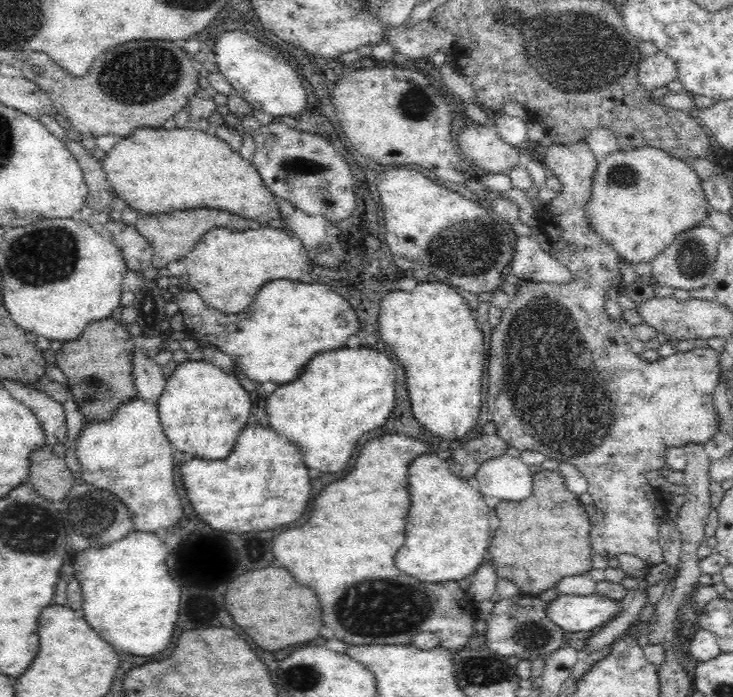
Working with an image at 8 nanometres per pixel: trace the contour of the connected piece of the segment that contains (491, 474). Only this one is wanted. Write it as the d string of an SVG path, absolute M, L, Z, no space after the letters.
M503 454L480 464L475 478L480 492L501 501L520 502L533 492L533 473L518 457Z

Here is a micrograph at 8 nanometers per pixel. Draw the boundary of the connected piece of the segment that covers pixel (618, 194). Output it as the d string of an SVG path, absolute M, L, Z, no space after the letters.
M643 146L630 150L614 151L600 158L596 164L596 174L592 176L592 198L584 208L590 226L611 246L621 259L630 264L648 264L672 242L676 234L690 230L707 221L708 199L704 197L703 182L697 172L684 159L672 156L653 146Z

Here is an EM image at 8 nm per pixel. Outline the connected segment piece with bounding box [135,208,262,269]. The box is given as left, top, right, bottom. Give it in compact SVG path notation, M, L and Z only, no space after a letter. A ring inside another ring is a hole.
M198 208L188 210L175 210L169 213L143 214L138 217L135 227L140 234L150 241L155 250L152 266L161 268L170 261L188 254L194 245L214 226L224 226L234 231L248 230L248 228L260 228L261 223L254 220L248 220L238 214L228 214L224 210L212 210L212 208Z

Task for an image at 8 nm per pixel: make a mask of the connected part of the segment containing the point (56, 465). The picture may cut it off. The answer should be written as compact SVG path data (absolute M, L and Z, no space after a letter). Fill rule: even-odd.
M38 448L30 454L29 472L27 481L34 487L34 490L50 502L55 504L64 500L68 496L69 490L75 485L74 479L76 475L73 474L68 467L64 457L58 457L52 453L50 448Z

